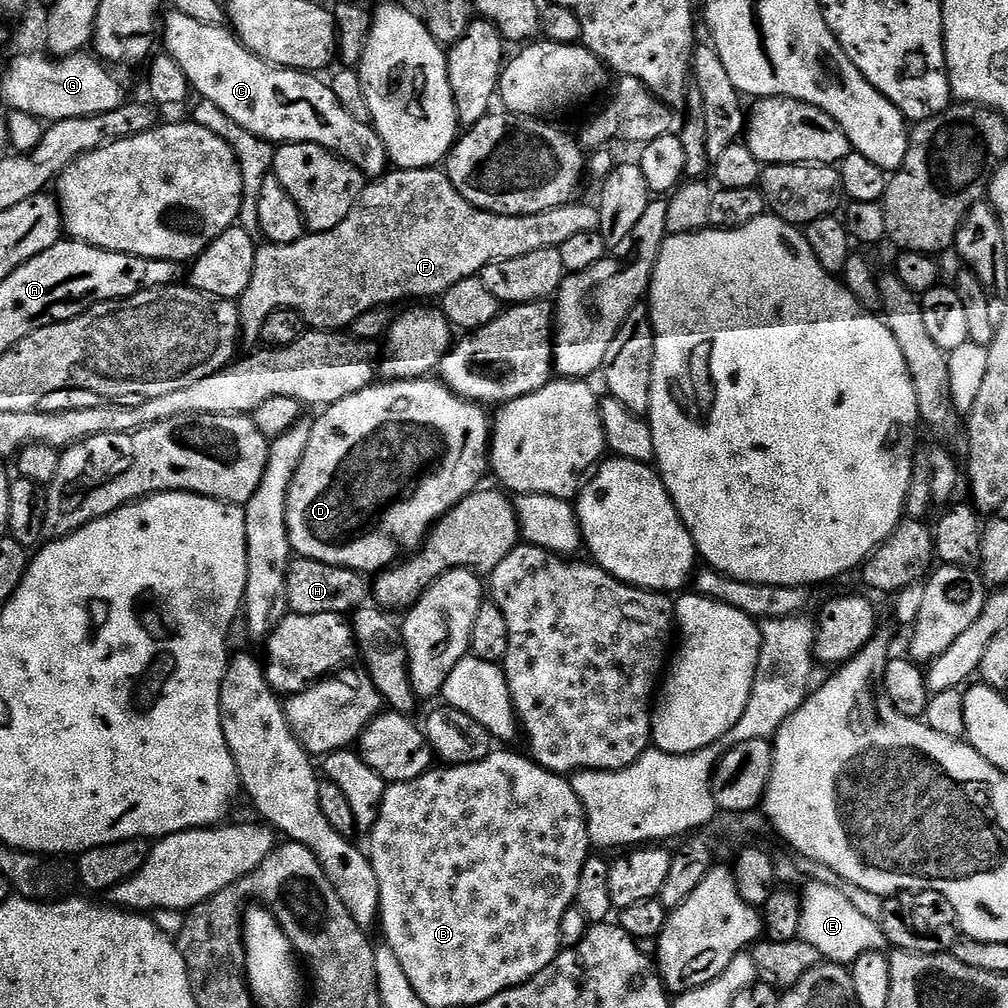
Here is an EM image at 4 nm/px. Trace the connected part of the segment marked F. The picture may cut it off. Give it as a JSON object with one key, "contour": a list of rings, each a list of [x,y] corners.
{"contour":[[[439,167],[401,168],[399,170],[389,171],[387,174],[373,179],[365,187],[364,193],[361,194],[356,205],[352,207],[350,214],[346,214],[346,218],[341,224],[334,226],[334,230],[305,234],[303,238],[293,244],[270,244],[264,242],[257,247],[256,257],[254,258],[254,272],[250,274],[250,284],[246,286],[246,290],[241,294],[238,301],[240,310],[240,334],[243,343],[253,343],[252,345],[255,345],[260,338],[262,322],[266,322],[266,318],[270,318],[270,314],[274,314],[274,310],[278,310],[279,308],[294,310],[304,319],[305,325],[309,329],[344,330],[352,325],[354,318],[358,318],[358,314],[366,314],[371,308],[392,306],[395,300],[408,300],[411,296],[436,296],[436,298],[440,298],[443,297],[446,290],[450,290],[450,286],[454,286],[471,276],[479,276],[480,271],[487,264],[492,264],[496,260],[522,258],[522,254],[531,254],[534,250],[546,250],[547,248],[559,249],[562,246],[562,242],[567,242],[571,236],[582,234],[585,230],[599,232],[599,207],[592,205],[591,208],[588,204],[580,203],[563,204],[557,208],[551,208],[545,212],[530,214],[529,216],[499,216],[493,212],[476,208],[470,202],[466,202],[466,198],[462,198],[462,194],[458,194],[458,190],[450,182],[447,171],[441,170]]]}

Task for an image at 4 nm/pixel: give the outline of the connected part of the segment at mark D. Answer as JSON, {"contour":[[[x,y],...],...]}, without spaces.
{"contour":[[[421,378],[419,380],[394,380],[391,382],[376,382],[367,388],[358,390],[358,394],[350,394],[350,398],[342,398],[342,402],[327,405],[320,417],[312,420],[310,443],[306,446],[306,454],[302,454],[302,462],[294,474],[294,482],[288,495],[288,533],[292,543],[292,551],[297,557],[306,560],[317,560],[343,568],[353,568],[356,572],[376,574],[385,568],[391,568],[397,563],[401,554],[412,554],[428,539],[434,525],[462,498],[481,487],[480,479],[490,472],[490,416],[483,407],[464,400],[450,391],[445,384],[436,378]]]}

